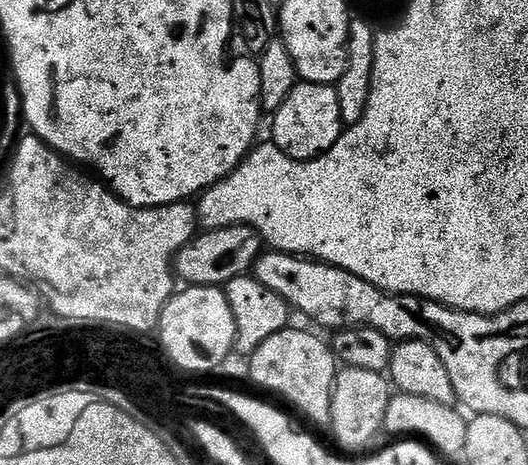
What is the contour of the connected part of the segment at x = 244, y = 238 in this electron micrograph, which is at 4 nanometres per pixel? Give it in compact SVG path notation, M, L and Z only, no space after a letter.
M248 225L209 229L192 237L189 244L178 253L173 262L173 272L180 282L188 286L226 287L235 277L250 274L264 249L263 238L257 230L251 229Z

